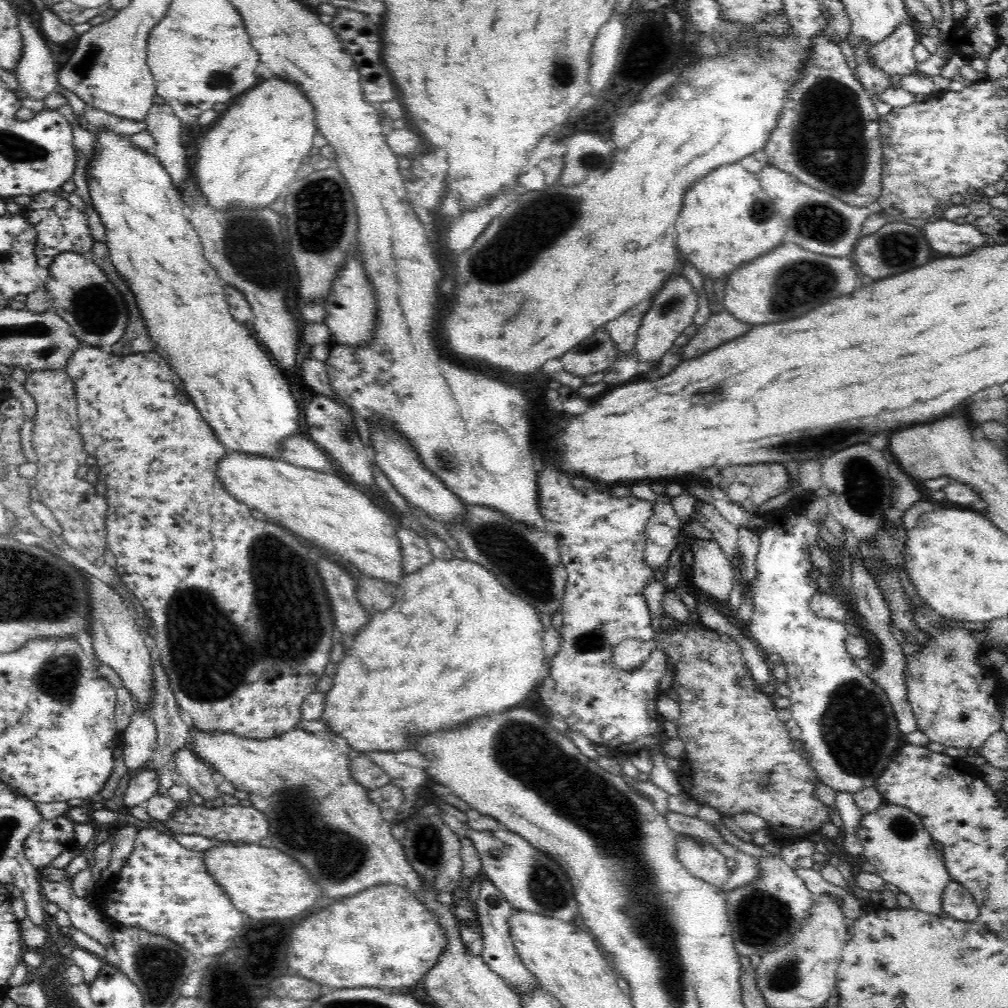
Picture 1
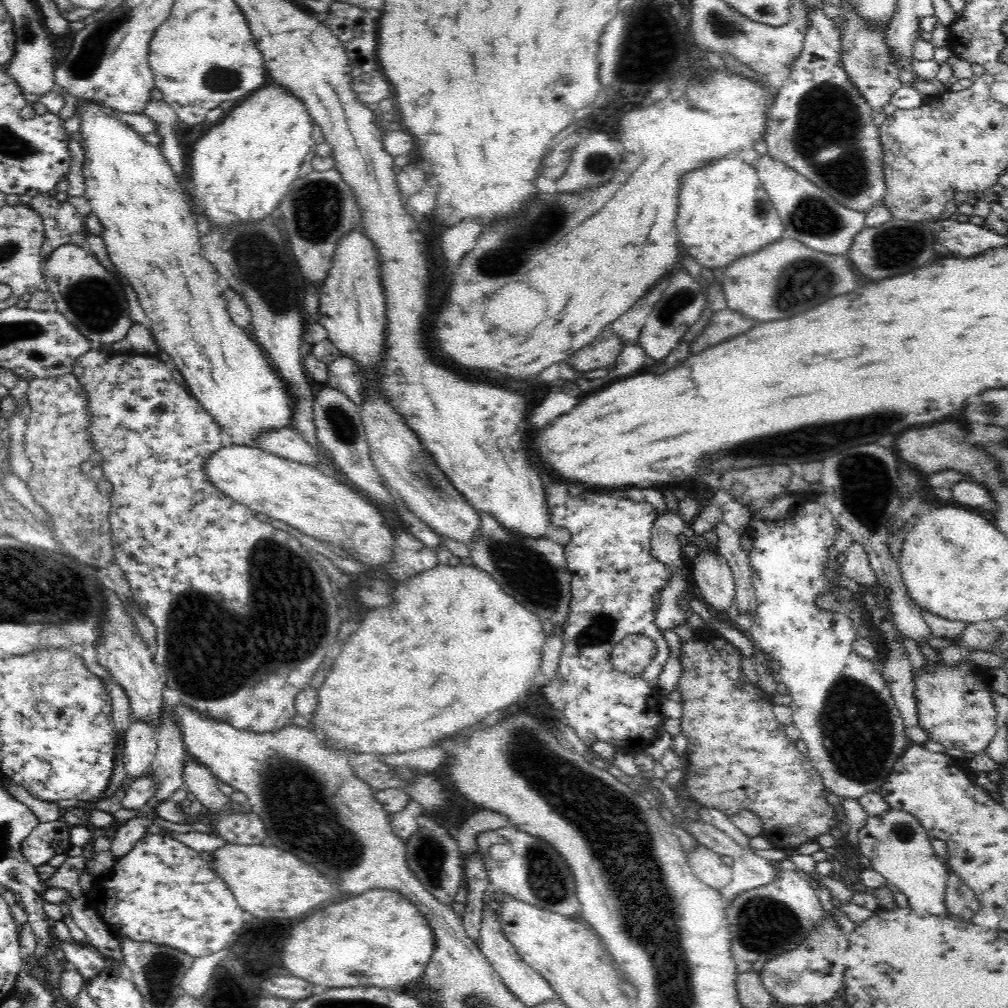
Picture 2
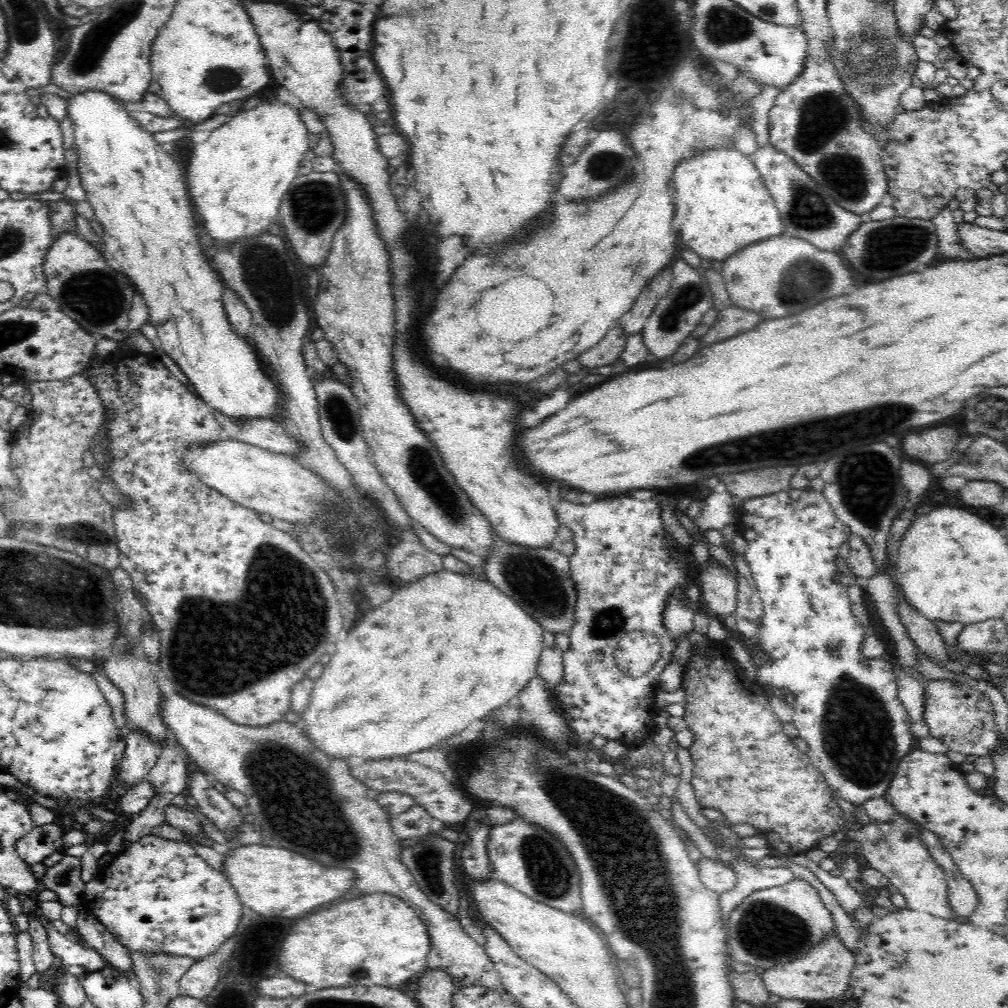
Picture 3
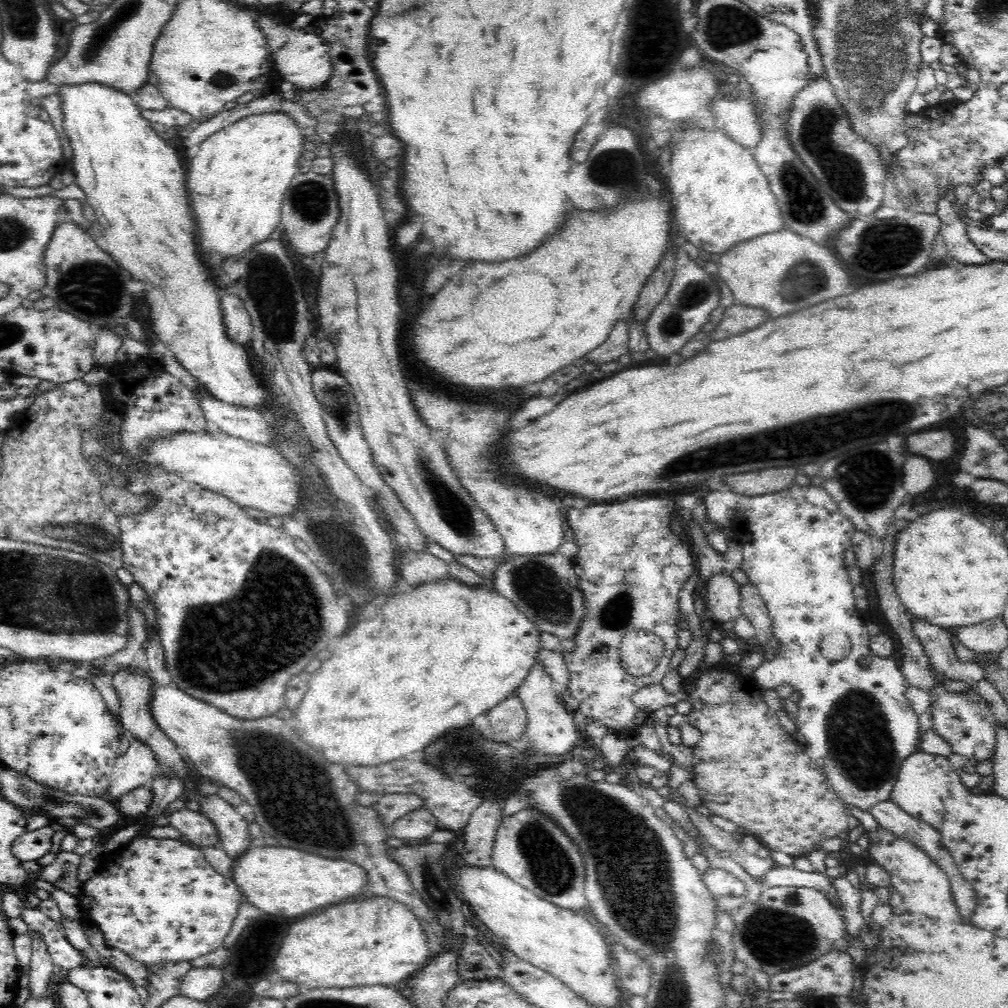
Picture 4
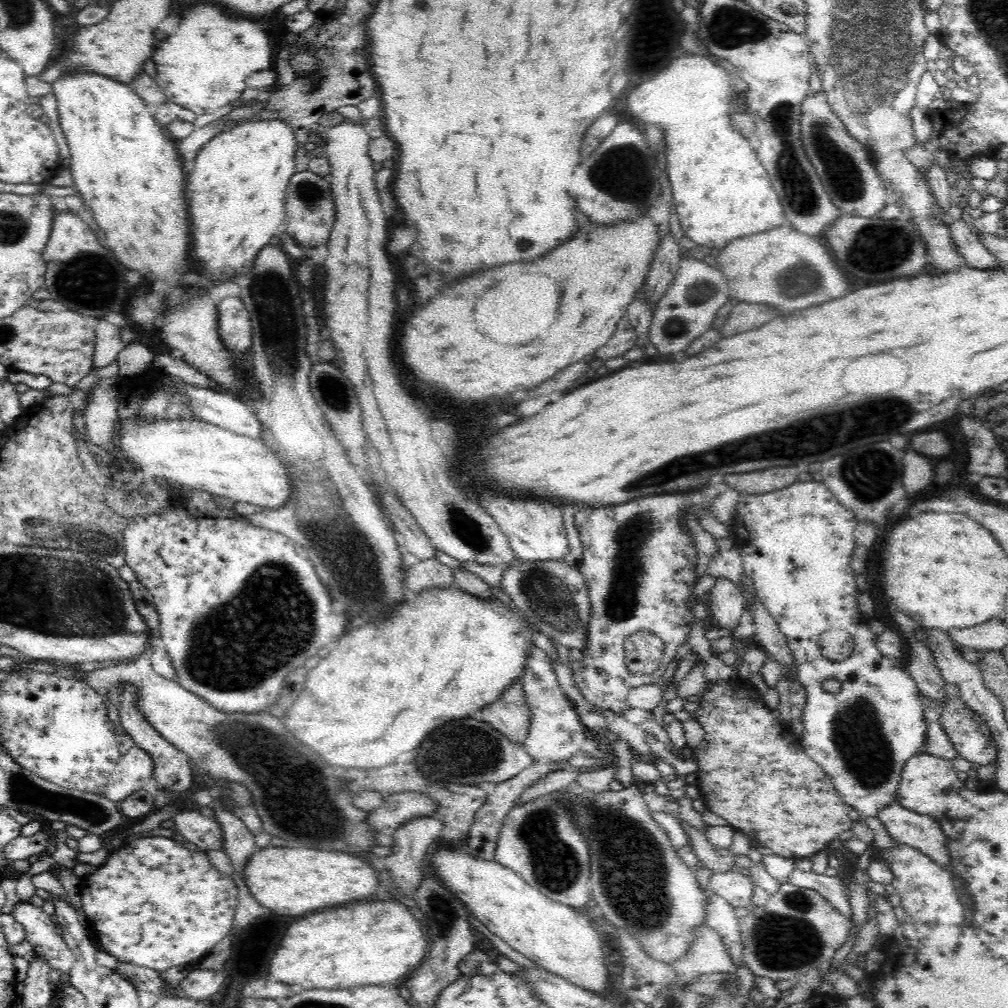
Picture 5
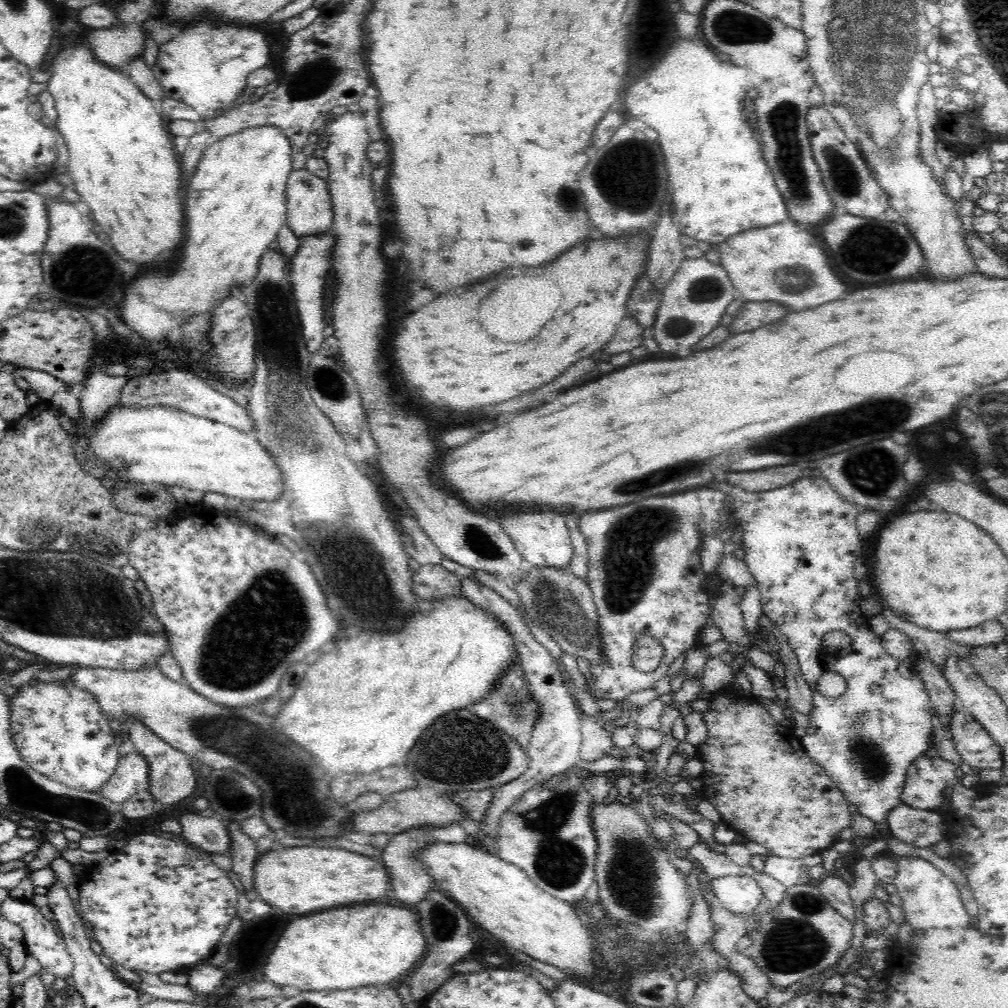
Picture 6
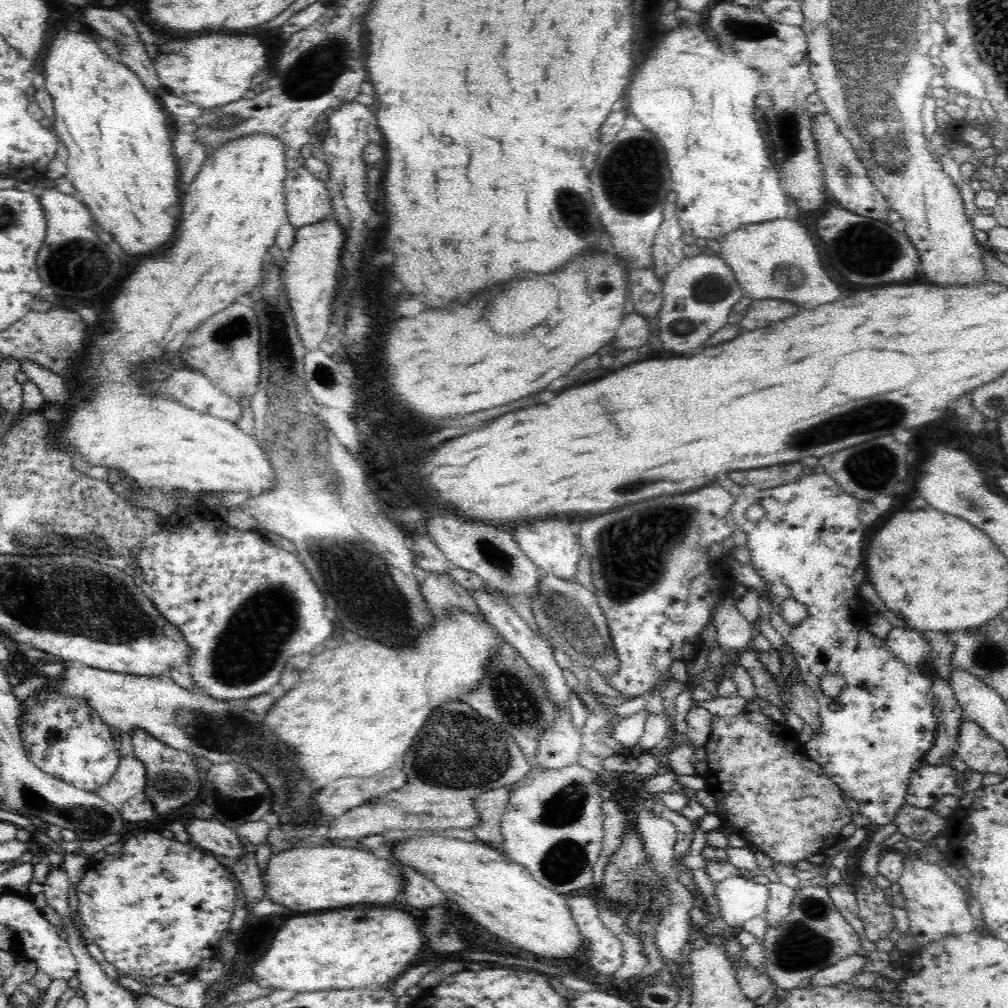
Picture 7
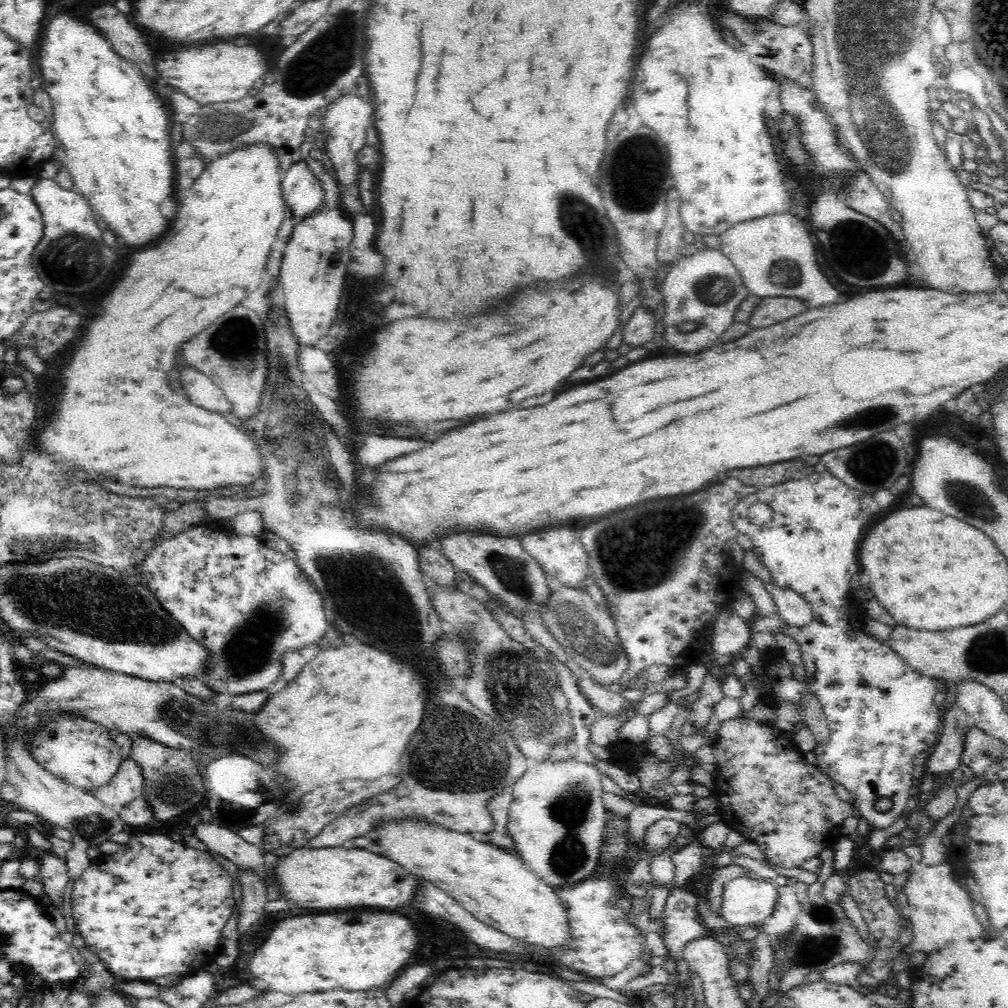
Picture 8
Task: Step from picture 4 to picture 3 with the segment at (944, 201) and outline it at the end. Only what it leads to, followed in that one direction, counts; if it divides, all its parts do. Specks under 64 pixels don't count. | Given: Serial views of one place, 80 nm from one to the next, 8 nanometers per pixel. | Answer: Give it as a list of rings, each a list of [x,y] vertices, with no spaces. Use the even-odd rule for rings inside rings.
[[[949,207],[942,208],[935,218],[932,218],[932,221],[937,230],[939,254],[948,259],[976,260],[976,256],[964,247],[964,243],[958,235],[959,224],[954,222],[954,216]]]

